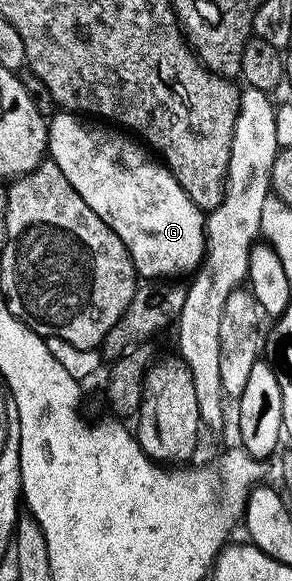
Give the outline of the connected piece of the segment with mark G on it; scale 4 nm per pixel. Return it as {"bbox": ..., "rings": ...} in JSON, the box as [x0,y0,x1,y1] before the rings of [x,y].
{"bbox":[47,112,207,278],"rings":[[[56,112],[47,130],[50,160],[65,171],[65,179],[73,183],[77,195],[125,243],[140,278],[194,274],[207,256],[204,210],[194,205],[170,169],[160,164],[138,140],[127,135],[106,137],[86,124],[90,125],[76,114]]]}

